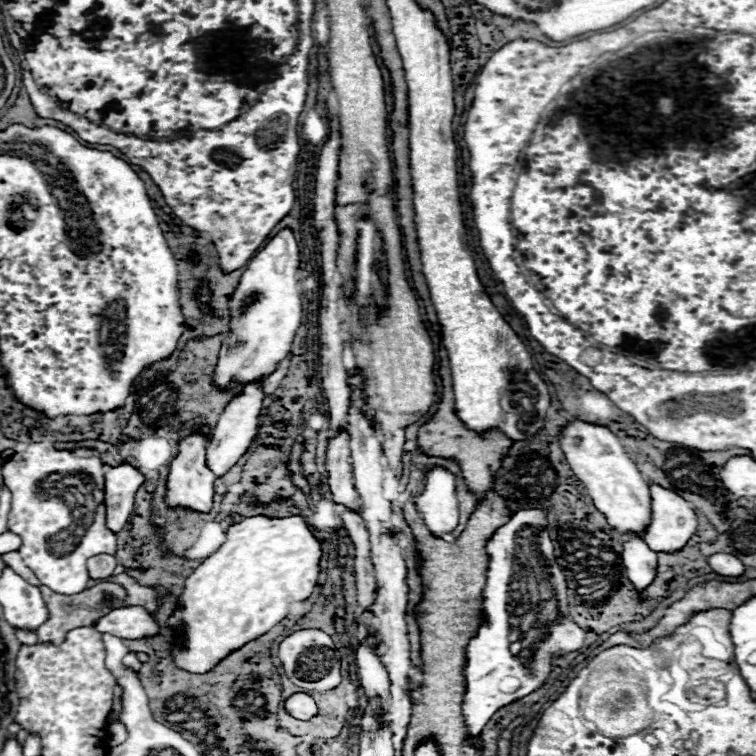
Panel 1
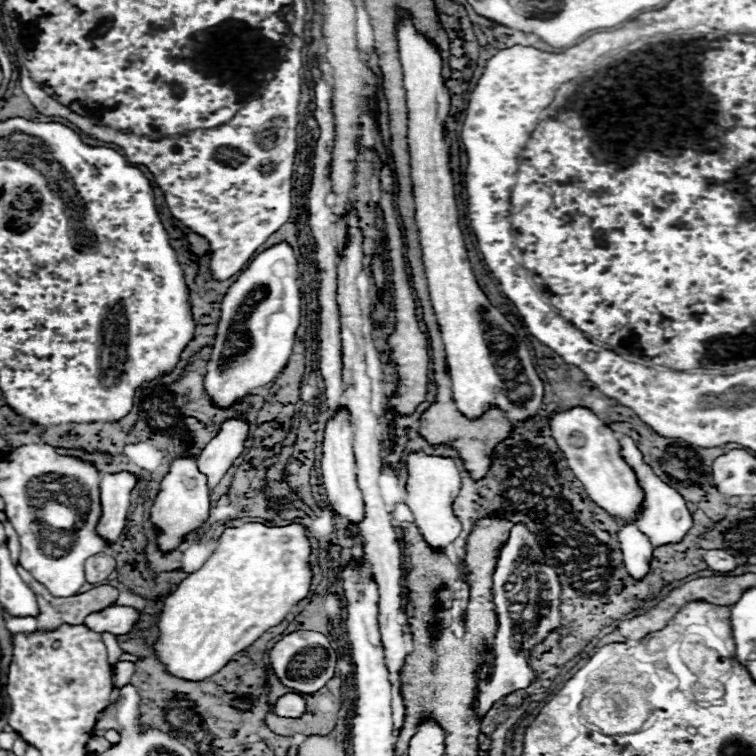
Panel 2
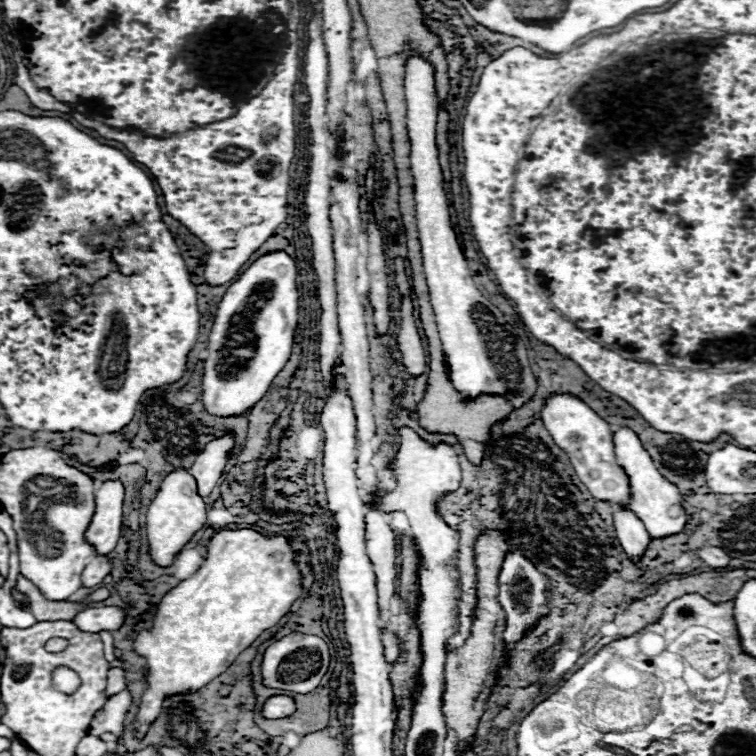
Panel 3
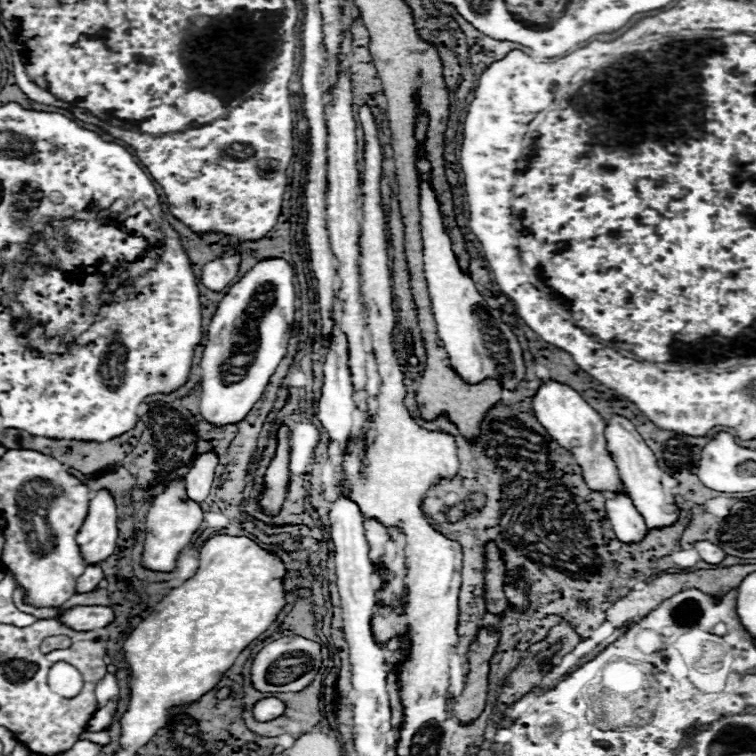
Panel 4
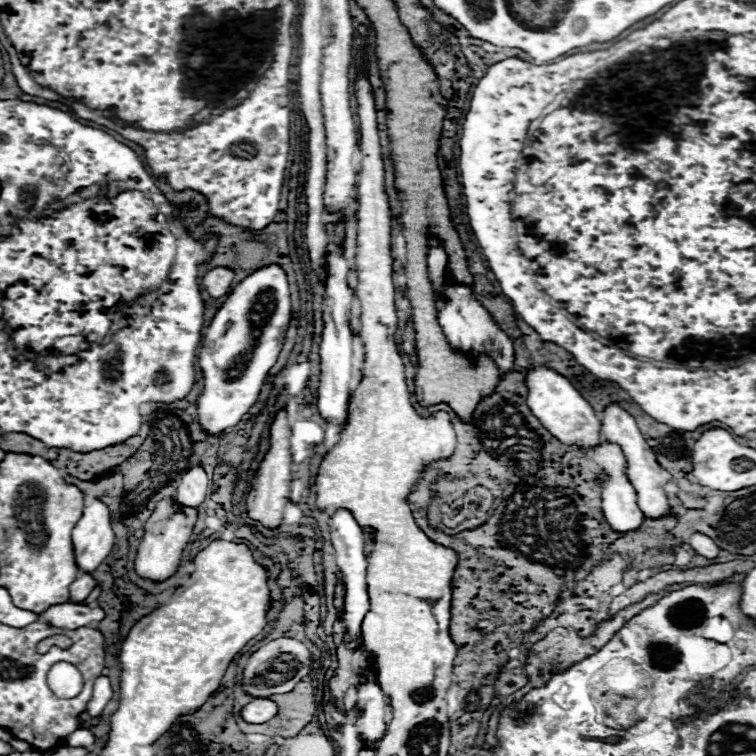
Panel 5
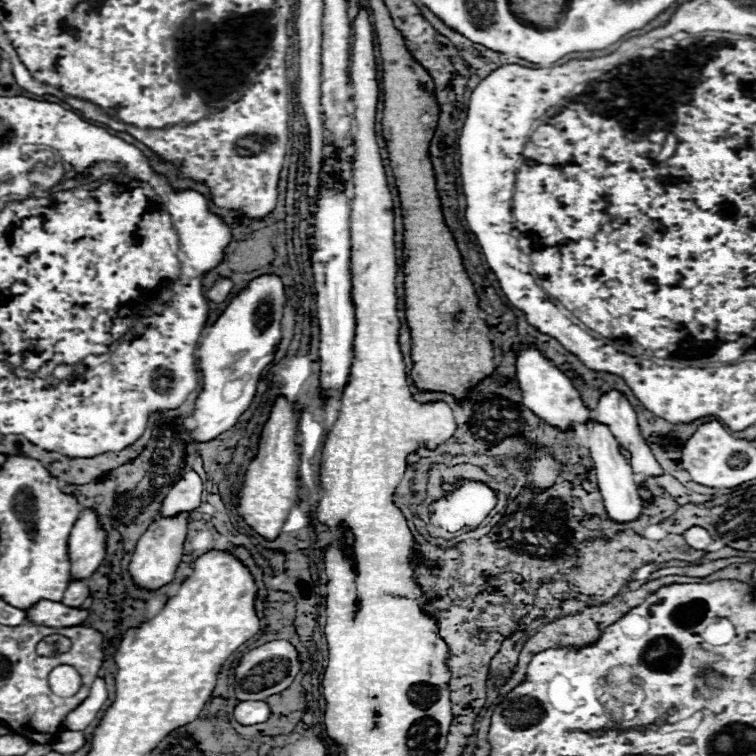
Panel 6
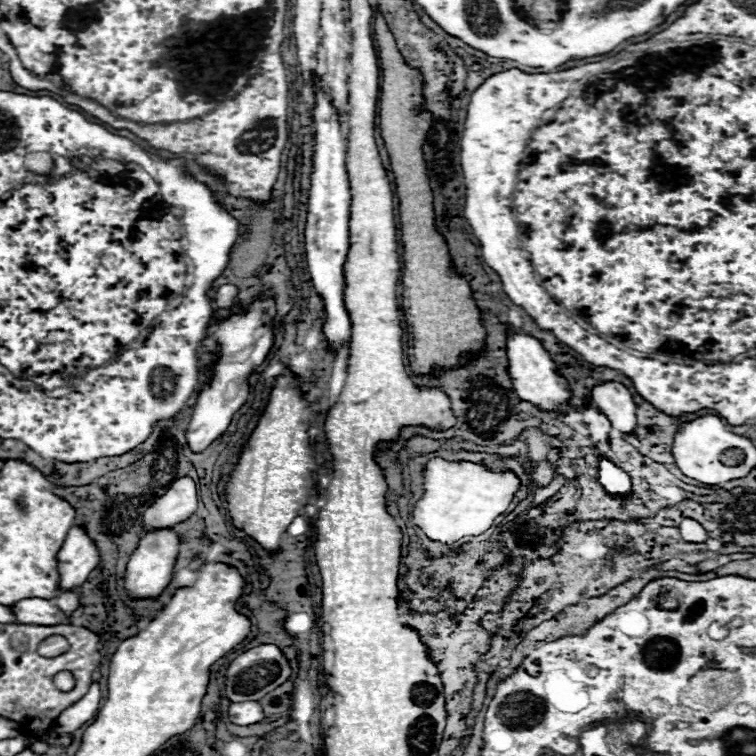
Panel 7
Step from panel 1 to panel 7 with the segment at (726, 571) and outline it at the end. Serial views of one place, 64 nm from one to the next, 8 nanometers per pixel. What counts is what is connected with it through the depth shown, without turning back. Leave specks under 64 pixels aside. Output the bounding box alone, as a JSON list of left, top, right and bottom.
[678,518,708,542]

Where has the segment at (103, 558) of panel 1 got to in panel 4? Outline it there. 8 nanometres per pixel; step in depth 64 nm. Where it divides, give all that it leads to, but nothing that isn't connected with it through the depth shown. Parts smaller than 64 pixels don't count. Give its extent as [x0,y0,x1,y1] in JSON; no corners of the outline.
[76,564,102,594]

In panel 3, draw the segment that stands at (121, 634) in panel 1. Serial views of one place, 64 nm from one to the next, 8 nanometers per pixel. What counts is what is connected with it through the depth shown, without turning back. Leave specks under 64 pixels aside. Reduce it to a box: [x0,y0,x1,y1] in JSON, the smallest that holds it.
[70,606,124,632]

